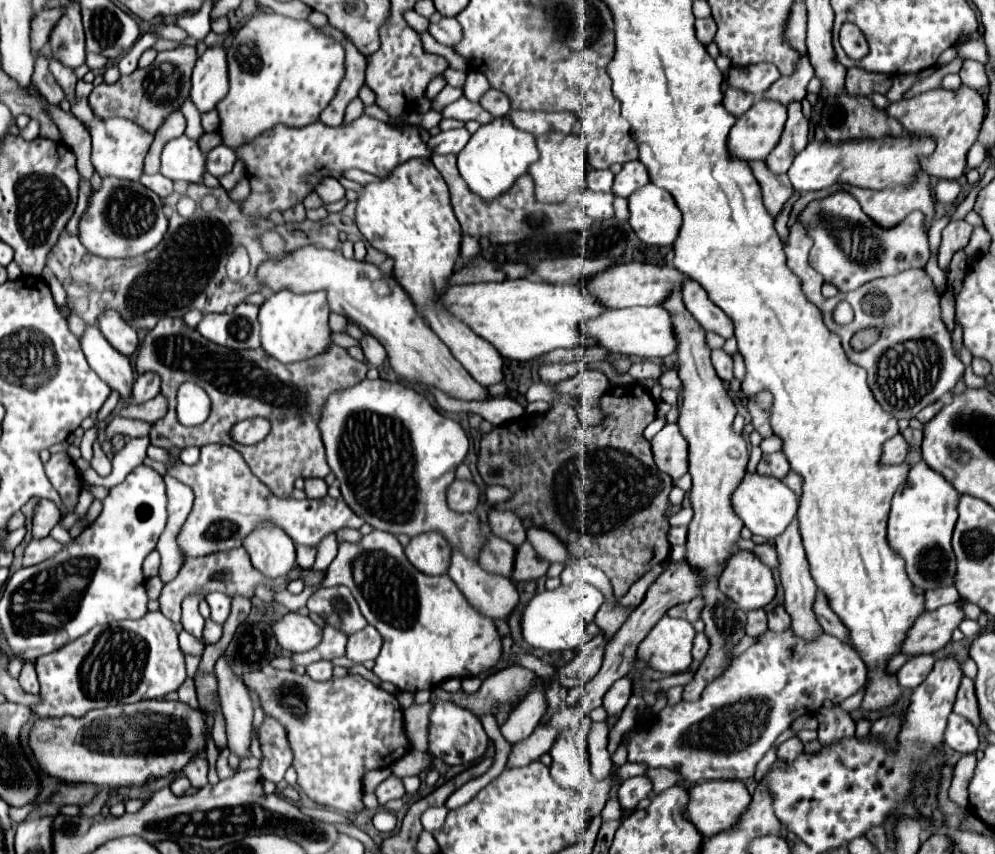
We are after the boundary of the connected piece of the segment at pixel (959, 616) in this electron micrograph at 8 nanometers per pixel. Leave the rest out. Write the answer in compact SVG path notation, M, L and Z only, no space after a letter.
M947 604L933 612L923 612L919 620L911 626L905 640L897 648L899 652L895 654L919 656L939 652L951 640L953 630L963 618L965 616L957 604Z

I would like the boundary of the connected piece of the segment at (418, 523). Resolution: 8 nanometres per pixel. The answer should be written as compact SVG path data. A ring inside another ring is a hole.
M379 378L363 380L355 388L331 396L319 430L343 500L367 524L395 536L437 530L447 536L449 544L455 540L455 528L459 528L459 544L467 552L479 554L477 514L451 512L445 500L445 490L455 480L455 470L469 448L459 422L441 416L411 386Z

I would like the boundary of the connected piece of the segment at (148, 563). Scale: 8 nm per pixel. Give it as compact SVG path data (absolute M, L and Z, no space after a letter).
M153 550L147 558L145 558L145 576L153 578L159 572L159 552Z

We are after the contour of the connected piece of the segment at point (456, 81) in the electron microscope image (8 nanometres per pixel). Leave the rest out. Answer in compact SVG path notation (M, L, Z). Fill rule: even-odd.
M447 68L443 74L441 74L443 78L445 78L445 82L449 84L449 86L455 86L455 88L461 88L463 86L463 80L465 80L465 72L457 72L457 70L453 70L453 68Z

